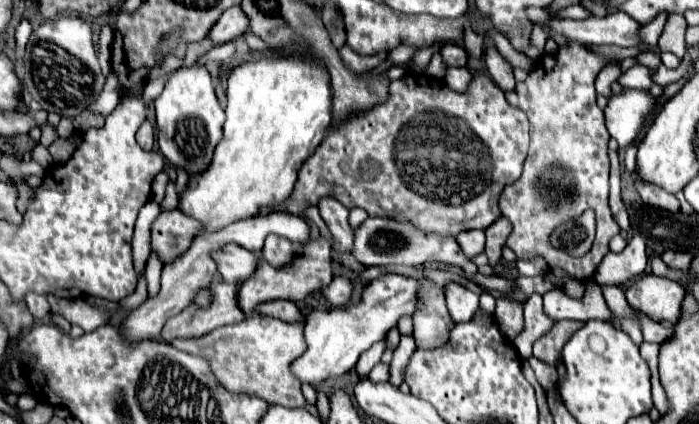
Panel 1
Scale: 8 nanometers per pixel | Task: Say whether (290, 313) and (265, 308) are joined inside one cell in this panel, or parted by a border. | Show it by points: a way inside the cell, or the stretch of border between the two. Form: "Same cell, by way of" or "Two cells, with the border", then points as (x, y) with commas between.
Same cell, by way of (289, 313)

